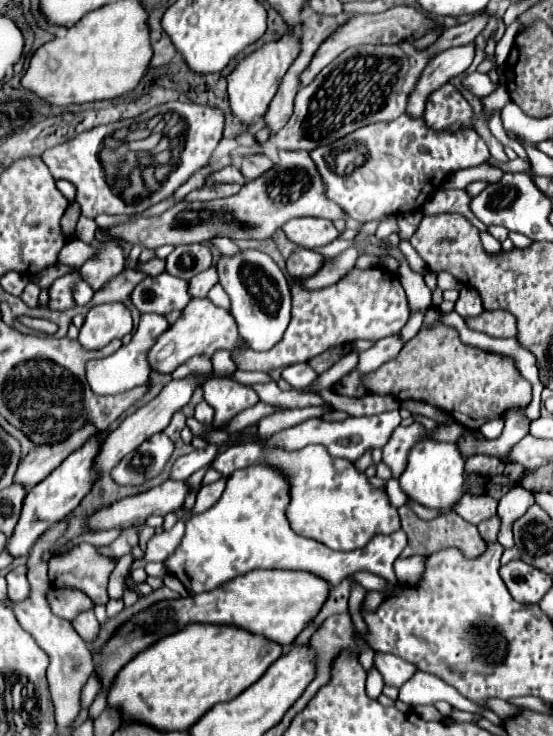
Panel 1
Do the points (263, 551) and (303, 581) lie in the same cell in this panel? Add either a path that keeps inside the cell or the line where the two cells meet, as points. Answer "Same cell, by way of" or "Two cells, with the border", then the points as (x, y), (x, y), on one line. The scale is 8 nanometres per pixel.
Two cells, with the border (221, 586), (224, 583), (229, 583), (236, 577), (248, 574), (256, 569), (309, 571), (314, 575), (319, 575), (333, 586)

